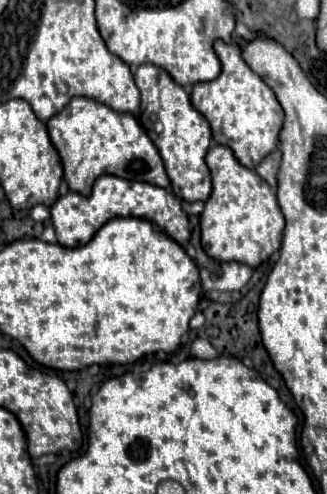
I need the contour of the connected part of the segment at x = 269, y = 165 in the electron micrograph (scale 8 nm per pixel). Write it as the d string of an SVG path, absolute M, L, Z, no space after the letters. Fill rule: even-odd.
M276 149L274 153L270 153L258 167L256 173L272 187L272 191L276 191L276 173L280 169L280 161L282 161L282 151Z

